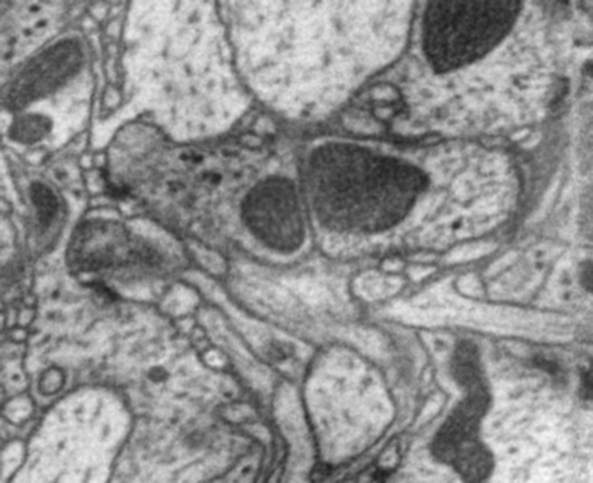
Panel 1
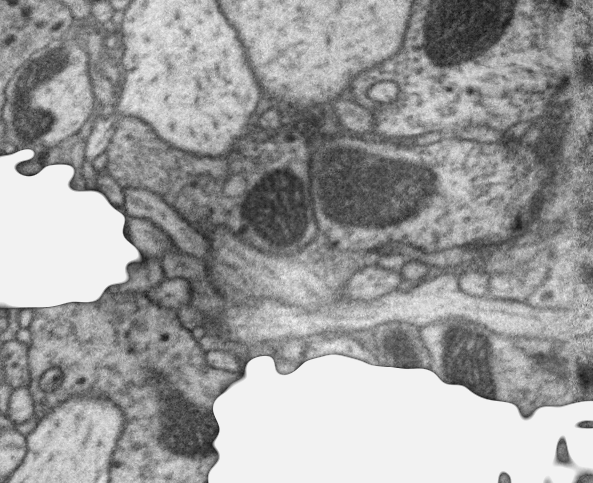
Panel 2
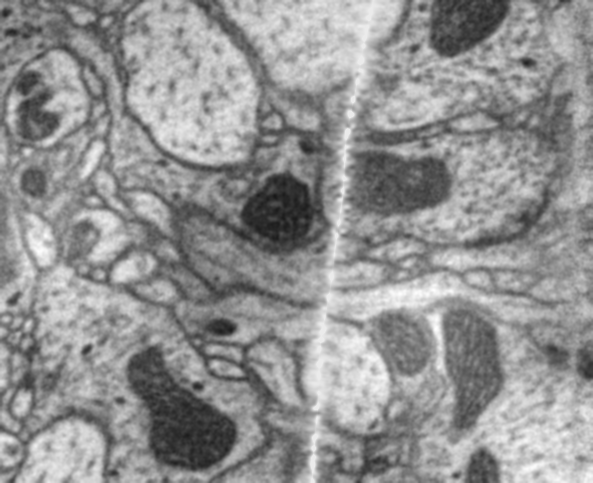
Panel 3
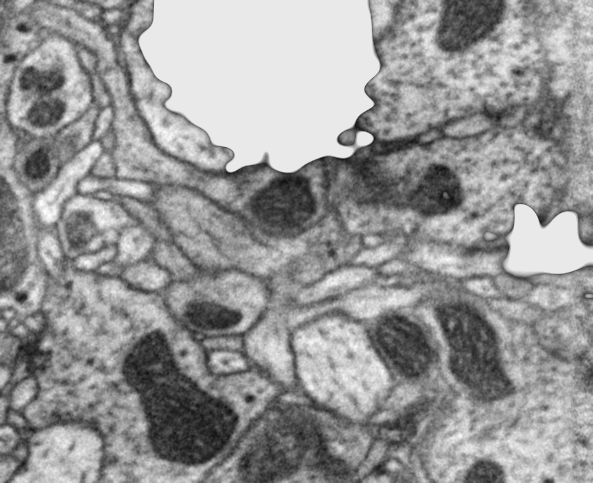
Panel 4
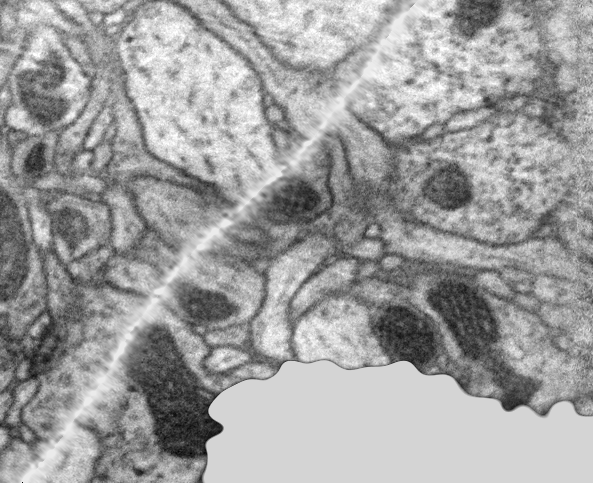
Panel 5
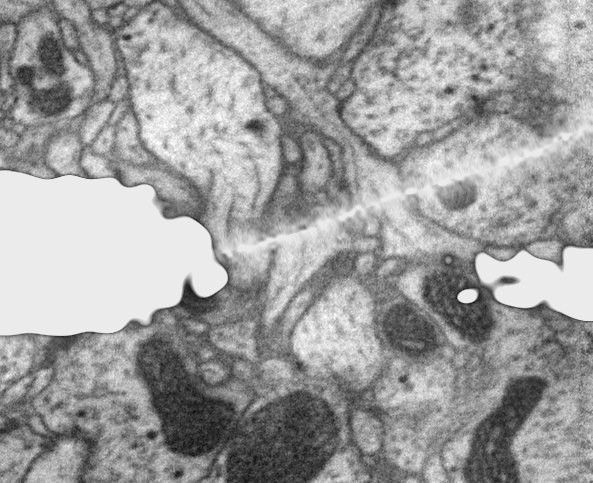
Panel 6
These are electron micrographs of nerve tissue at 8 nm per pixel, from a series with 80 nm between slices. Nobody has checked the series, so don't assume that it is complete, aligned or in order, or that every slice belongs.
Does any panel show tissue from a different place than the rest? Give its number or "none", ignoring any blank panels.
none

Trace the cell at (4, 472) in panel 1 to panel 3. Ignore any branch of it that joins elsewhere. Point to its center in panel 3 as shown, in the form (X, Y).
(4, 451)

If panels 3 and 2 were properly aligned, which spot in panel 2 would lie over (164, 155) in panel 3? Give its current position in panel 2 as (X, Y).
(165, 149)

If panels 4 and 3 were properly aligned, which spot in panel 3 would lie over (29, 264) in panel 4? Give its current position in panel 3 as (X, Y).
(28, 270)

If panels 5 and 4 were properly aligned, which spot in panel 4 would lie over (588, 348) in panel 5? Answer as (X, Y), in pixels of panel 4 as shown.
(584, 353)

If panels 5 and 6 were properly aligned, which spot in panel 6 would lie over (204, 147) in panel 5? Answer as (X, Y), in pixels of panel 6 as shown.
(202, 144)

